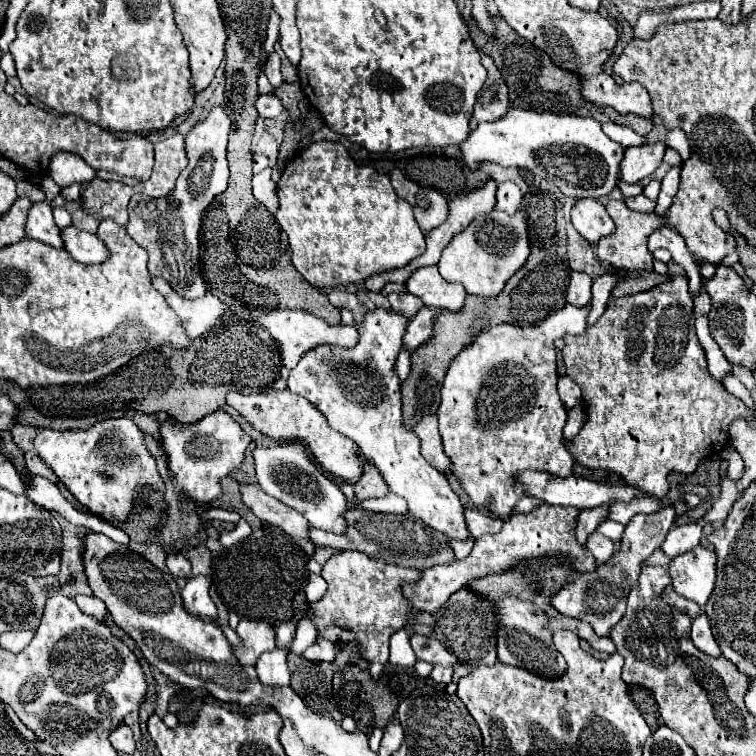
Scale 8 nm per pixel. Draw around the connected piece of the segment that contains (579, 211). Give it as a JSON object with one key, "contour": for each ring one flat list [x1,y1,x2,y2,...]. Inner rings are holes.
{"contour":[[576,200,572,208,572,224,590,244,614,234,614,222,600,200]]}

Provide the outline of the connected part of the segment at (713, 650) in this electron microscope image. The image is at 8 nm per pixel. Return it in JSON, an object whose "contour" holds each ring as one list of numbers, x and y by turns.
{"contour":[[704,612,692,620,690,638,692,638,692,642,696,644,696,648,700,648,702,652,706,652,706,654,710,654,710,656,720,656,720,648,718,648,714,636,712,636,710,622,708,622,708,618,706,618]]}

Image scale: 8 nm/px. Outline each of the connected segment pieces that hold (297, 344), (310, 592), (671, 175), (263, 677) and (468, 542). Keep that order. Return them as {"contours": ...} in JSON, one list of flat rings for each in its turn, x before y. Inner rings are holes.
{"contours":[[[252,310,250,312,250,322,254,326,260,326,264,330,270,332,270,336,278,342,280,350,280,356,282,356,282,364,284,368,294,368,296,362,306,354,310,352,312,348,320,346,320,344,336,344,336,346,342,346,342,348,352,348,356,346,356,340,360,338,358,336,358,328,356,326,328,326,322,318,316,318,308,312,302,312,302,310,270,310,270,312,258,312,258,310],[286,350,302,350,302,352,286,352]],[[310,574,308,580,306,580,306,598,308,598,308,604,312,602,318,602,324,592,326,592,326,580,320,576,320,574]],[[680,166,672,168,664,180,662,180,662,188,660,188,660,196,658,196,658,206,656,208,662,208,662,210,656,210,658,214,664,212,664,206,670,206,672,198,676,196,678,192,678,182,680,182]],[[280,648,260,654,260,658,256,660,256,670,258,670,258,678,262,684,270,684,270,686,288,686,290,684,286,654,288,654,288,650,280,650]],[[472,536,466,538,466,540,452,540,452,548,454,548,454,554,456,554,458,560,462,560,464,556,468,556,470,550,472,550,472,546,474,546,474,538]]]}

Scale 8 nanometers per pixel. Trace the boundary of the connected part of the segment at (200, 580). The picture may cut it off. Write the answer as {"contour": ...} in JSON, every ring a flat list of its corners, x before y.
{"contour":[[192,576,188,578,186,586,182,588,182,602,184,602,184,608,190,612,190,614,196,614,196,616,202,616,202,618,216,618,216,606,214,604,206,604,210,602,210,596,208,596,208,590,212,586,212,580,210,576]]}

